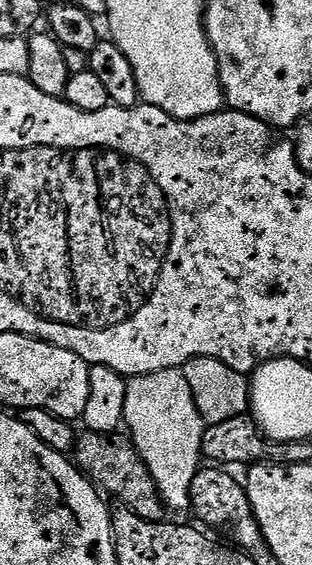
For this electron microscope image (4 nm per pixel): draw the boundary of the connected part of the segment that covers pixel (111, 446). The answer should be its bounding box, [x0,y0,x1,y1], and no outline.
[74,433,166,523]

